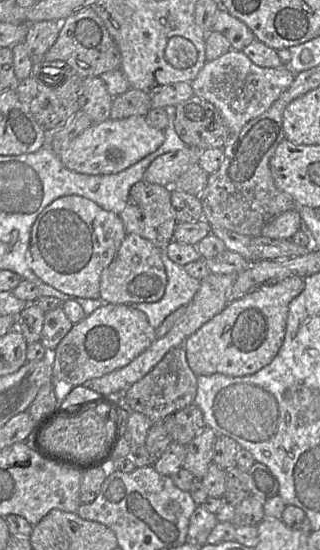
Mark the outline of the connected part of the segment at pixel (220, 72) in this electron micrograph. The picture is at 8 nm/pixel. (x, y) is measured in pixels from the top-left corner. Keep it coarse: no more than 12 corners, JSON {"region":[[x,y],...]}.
{"region":[[230,49],[191,86],[231,136],[291,85],[289,67],[264,68]]}

